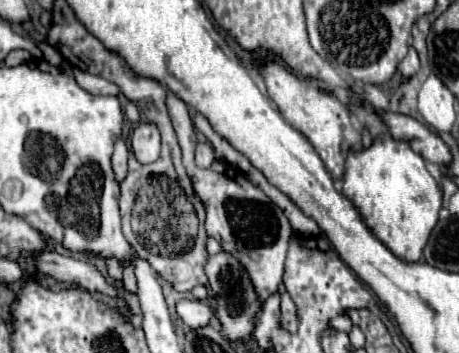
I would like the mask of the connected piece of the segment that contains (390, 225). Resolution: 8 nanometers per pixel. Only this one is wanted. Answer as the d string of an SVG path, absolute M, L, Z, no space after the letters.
M380 134L368 148L350 150L346 156L344 194L358 206L362 220L408 262L422 258L422 250L438 222L442 208L442 188L426 170L426 162L408 142L394 140L390 134Z

